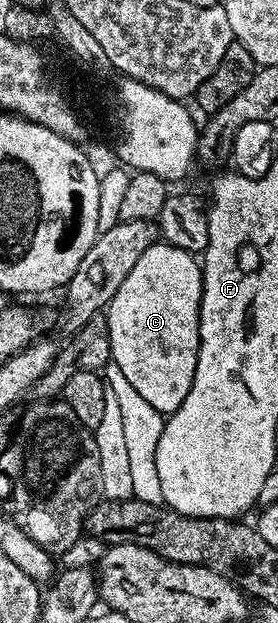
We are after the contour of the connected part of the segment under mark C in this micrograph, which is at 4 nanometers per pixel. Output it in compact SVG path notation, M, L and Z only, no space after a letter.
M159 242L148 246L148 250L144 250L144 254L137 260L136 266L132 266L132 271L128 274L128 278L124 278L120 290L116 290L116 294L112 298L109 308L105 309L104 315L108 322L108 338L110 339L110 360L116 366L120 366L120 370L128 377L128 383L130 383L151 406L156 406L156 410L163 414L175 412L180 406L180 402L184 402L184 398L188 398L188 390L192 390L192 378L196 374L196 358L200 350L201 305L202 265L199 257L195 255L195 253L185 252L182 248L177 248L165 242Z

